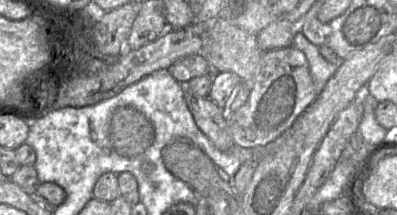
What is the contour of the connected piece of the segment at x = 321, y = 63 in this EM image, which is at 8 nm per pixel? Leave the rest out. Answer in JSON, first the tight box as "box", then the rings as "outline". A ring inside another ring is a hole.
{"box":[293,31,338,96],"outline":[[[301,31],[294,36],[293,46],[302,51],[308,61],[317,96],[328,80],[335,74],[338,65],[327,61],[319,52],[319,47],[311,43]]]}

